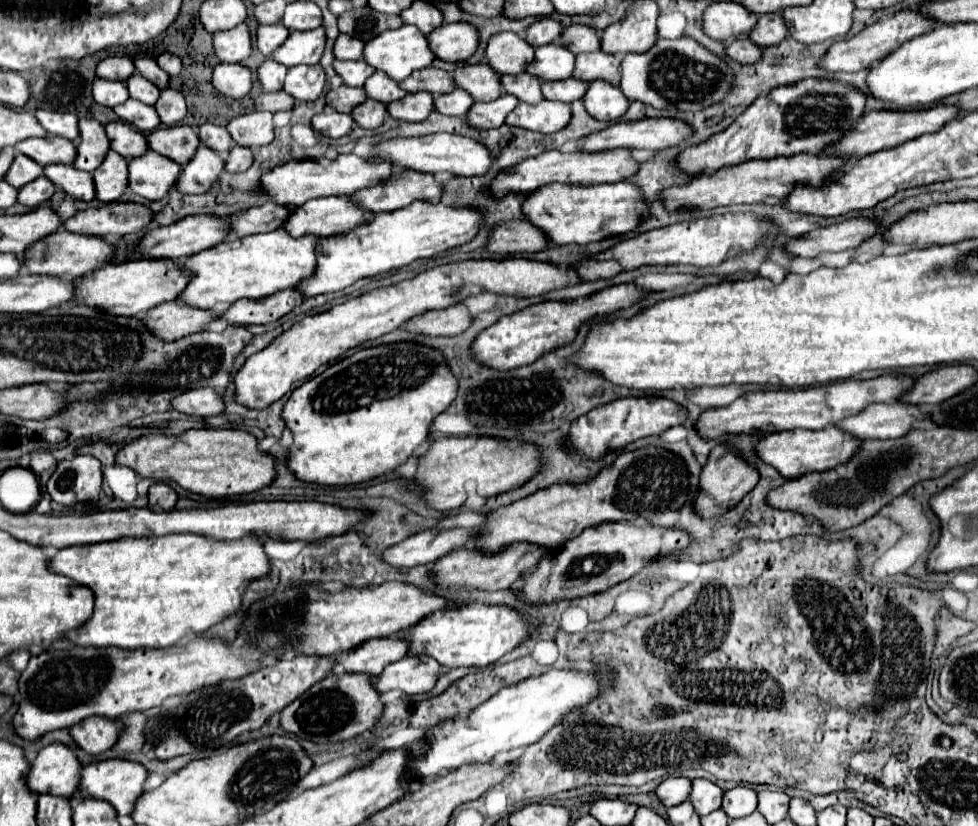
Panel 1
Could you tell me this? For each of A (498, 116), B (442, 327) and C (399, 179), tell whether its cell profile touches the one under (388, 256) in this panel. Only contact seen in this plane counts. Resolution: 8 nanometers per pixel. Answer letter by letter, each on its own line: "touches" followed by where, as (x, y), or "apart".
A: apart
B: apart
C: touches (407, 206)

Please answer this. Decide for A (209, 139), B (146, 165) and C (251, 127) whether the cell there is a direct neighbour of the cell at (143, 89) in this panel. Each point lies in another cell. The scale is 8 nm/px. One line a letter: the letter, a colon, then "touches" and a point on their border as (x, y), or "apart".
A: apart
B: apart
C: apart

